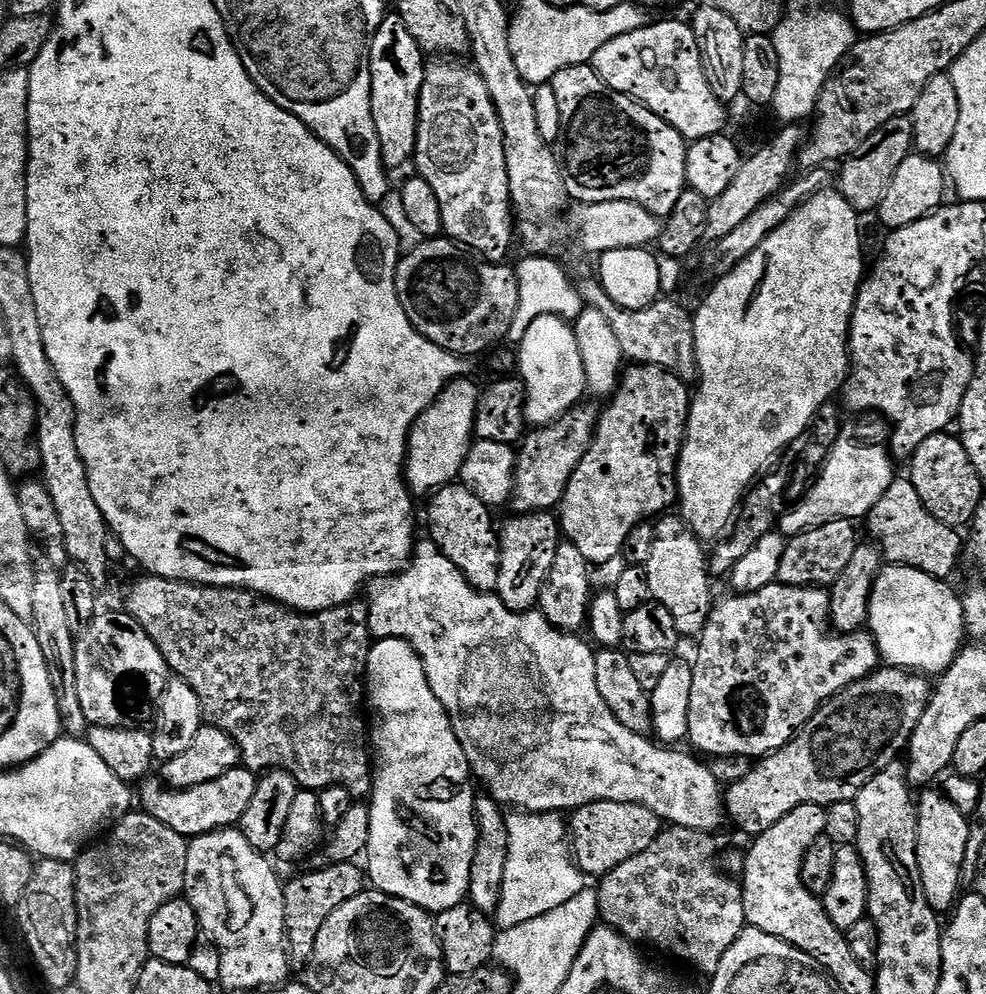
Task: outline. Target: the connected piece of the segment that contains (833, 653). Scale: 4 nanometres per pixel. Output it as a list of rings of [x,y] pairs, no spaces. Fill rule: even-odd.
[[[774,583],[757,592],[741,592],[731,594],[724,601],[717,603],[708,616],[708,624],[698,637],[700,649],[696,652],[696,660],[692,664],[692,685],[690,686],[690,714],[688,715],[688,740],[697,748],[697,753],[705,752],[705,757],[716,756],[749,756],[763,758],[777,752],[802,731],[806,722],[823,706],[832,696],[836,696],[846,686],[864,680],[881,667],[880,652],[876,648],[876,639],[867,631],[846,632],[837,634],[832,623],[832,597],[823,587],[799,588],[789,584]]]

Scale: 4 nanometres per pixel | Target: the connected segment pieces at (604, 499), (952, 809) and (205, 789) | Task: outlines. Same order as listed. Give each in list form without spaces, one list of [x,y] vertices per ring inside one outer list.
[[[637,363],[631,367],[621,375],[614,395],[607,401],[608,409],[599,413],[590,450],[586,450],[582,462],[578,462],[578,470],[574,470],[574,478],[570,478],[570,486],[566,486],[566,494],[558,505],[563,539],[575,546],[578,554],[592,566],[616,560],[626,538],[630,538],[630,530],[667,513],[671,509],[668,507],[671,504],[673,507],[678,500],[676,470],[688,430],[690,392],[688,396],[688,388],[679,375],[664,368]]]
[[[924,790],[918,796],[918,819],[916,821],[916,853],[918,854],[918,870],[922,878],[922,892],[926,894],[926,902],[938,914],[948,914],[955,909],[958,897],[962,892],[960,883],[960,867],[966,854],[966,842],[969,837],[969,817],[960,809],[954,799],[947,800],[936,790]]]
[[[243,766],[230,770],[214,782],[206,782],[193,788],[169,790],[159,779],[152,779],[145,779],[139,785],[139,807],[158,818],[158,822],[166,822],[170,830],[185,838],[205,836],[208,832],[218,832],[239,825],[240,819],[246,814],[246,808],[250,806],[250,800],[254,798],[258,783],[257,773]]]

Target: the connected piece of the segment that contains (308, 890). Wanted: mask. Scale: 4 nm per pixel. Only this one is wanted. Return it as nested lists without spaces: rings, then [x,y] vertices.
[[[355,863],[333,864],[327,868],[312,871],[310,876],[300,876],[297,880],[284,884],[284,927],[286,940],[290,945],[290,956],[293,961],[307,962],[314,954],[314,942],[318,938],[318,930],[350,898],[365,891],[366,876],[363,871],[356,869]]]

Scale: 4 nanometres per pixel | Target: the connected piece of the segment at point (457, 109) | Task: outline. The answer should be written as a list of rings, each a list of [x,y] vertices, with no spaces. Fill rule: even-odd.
[[[440,58],[437,60],[440,60],[437,64],[429,63],[427,65],[424,81],[422,82],[422,90],[420,91],[420,121],[418,122],[416,151],[418,153],[418,161],[420,160],[421,166],[424,167],[424,169],[422,169],[422,175],[426,182],[430,182],[430,186],[434,190],[434,194],[440,203],[443,235],[447,237],[447,239],[463,246],[465,249],[471,250],[473,253],[481,252],[481,254],[476,254],[487,258],[489,261],[500,262],[505,259],[504,255],[507,254],[508,247],[512,244],[512,211],[514,211],[512,191],[510,190],[510,178],[506,170],[506,150],[504,149],[502,122],[498,118],[496,103],[490,98],[490,90],[486,90],[486,82],[480,77],[475,67],[468,66],[468,68],[463,68],[462,65],[455,64],[455,62],[452,61],[455,59],[452,58]]]

